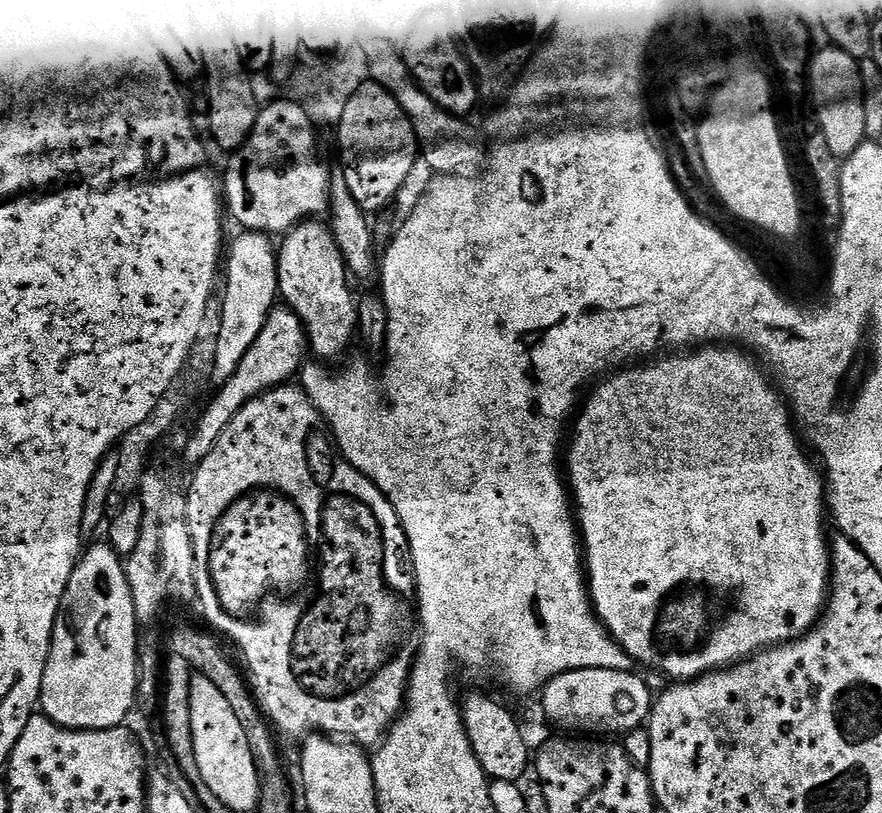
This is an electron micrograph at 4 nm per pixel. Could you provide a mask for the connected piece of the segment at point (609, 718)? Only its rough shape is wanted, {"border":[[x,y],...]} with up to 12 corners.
{"border":[[574,670],[544,685],[572,734],[627,734],[654,703],[635,671]]}

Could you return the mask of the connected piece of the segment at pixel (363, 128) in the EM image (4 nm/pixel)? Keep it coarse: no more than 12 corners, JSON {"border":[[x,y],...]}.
{"border":[[383,88],[348,97],[338,131],[361,213],[407,182],[418,145]]}

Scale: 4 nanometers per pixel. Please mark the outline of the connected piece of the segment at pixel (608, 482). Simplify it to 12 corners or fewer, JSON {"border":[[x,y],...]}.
{"border":[[732,346],[595,385],[596,619],[674,682],[816,627],[826,491]]}

